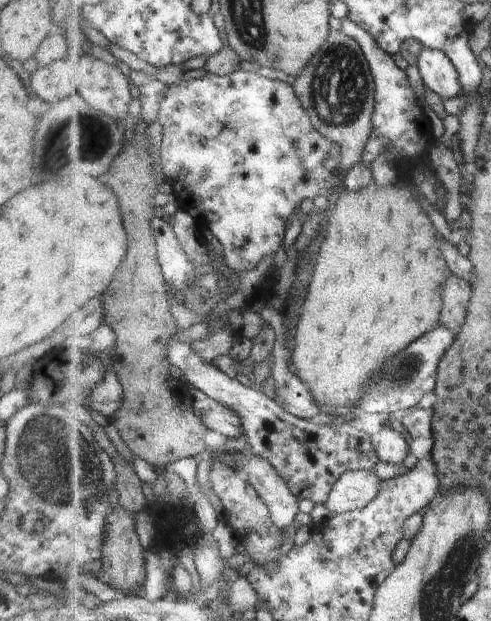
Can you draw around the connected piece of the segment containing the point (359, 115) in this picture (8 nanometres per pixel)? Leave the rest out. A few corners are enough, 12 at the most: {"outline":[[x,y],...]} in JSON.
{"outline":[[342,29],[294,86],[314,126],[363,160],[377,82]]}

